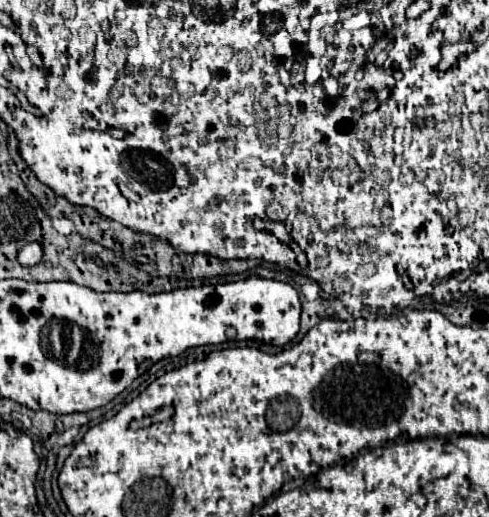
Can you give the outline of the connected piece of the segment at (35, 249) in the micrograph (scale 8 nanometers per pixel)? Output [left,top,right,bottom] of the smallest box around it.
[18,243,42,267]

